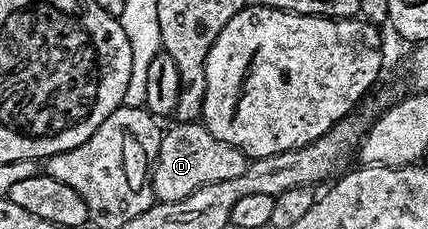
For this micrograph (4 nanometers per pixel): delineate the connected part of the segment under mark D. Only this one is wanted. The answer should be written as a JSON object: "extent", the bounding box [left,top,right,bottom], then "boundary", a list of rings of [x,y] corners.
{"extent":[151,122,248,203],"boundary":[[[202,122],[175,123],[163,131],[163,140],[151,169],[153,193],[160,203],[176,203],[201,189],[201,185],[229,181],[245,173],[248,162],[248,156],[241,149],[217,141]]]}

